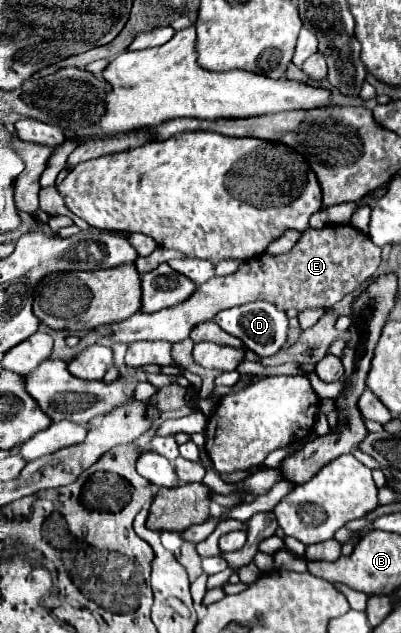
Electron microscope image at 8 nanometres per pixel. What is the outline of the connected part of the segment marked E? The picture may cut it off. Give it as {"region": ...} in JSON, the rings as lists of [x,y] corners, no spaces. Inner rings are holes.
{"region":[[[331,224],[325,226],[321,230],[315,228],[307,228],[301,236],[301,240],[297,242],[297,246],[293,246],[289,252],[273,256],[273,254],[261,254],[255,256],[253,260],[245,260],[241,264],[241,268],[229,276],[215,276],[209,282],[197,286],[197,292],[193,292],[193,296],[189,296],[189,300],[175,304],[173,308],[163,308],[159,312],[147,314],[147,312],[137,312],[133,314],[129,320],[123,320],[121,324],[113,324],[113,332],[109,334],[113,342],[137,342],[137,340],[167,340],[167,342],[181,342],[185,338],[189,338],[189,332],[207,320],[213,320],[217,312],[225,310],[225,308],[233,308],[233,306],[241,306],[247,302],[257,302],[257,300],[267,300],[271,304],[275,304],[277,308],[289,310],[289,308],[297,308],[299,312],[307,310],[307,308],[325,308],[329,310],[335,302],[339,302],[345,294],[353,292],[355,288],[359,288],[379,266],[381,262],[381,248],[377,248],[367,234],[359,232],[353,226],[347,224]]]}

